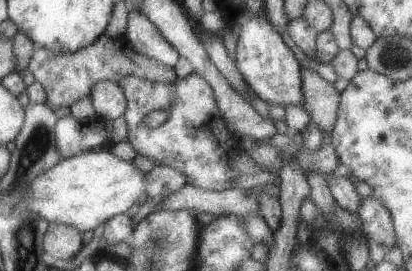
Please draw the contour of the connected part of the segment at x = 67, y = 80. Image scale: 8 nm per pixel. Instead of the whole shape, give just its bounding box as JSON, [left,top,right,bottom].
[28,33,177,110]

